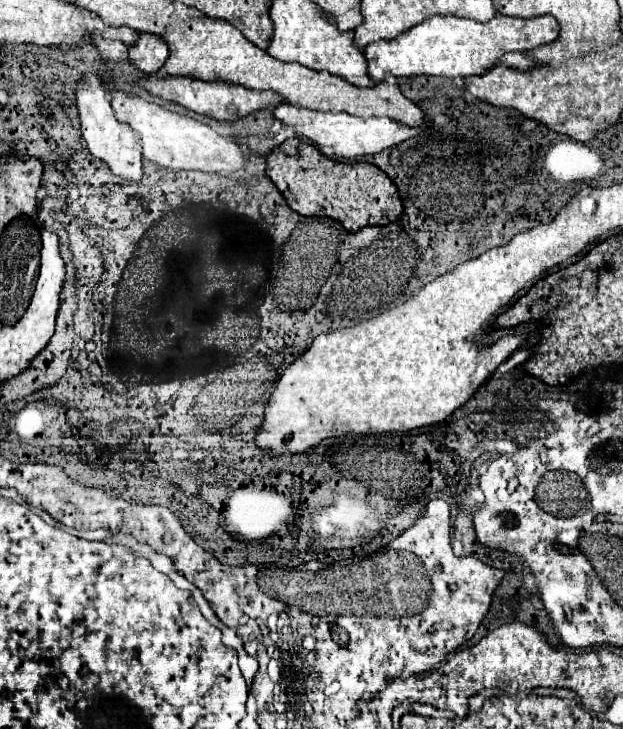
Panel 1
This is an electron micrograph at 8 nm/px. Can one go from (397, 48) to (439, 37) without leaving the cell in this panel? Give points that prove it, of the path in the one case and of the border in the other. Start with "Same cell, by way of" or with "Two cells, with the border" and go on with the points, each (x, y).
Same cell, by way of (420, 40)

